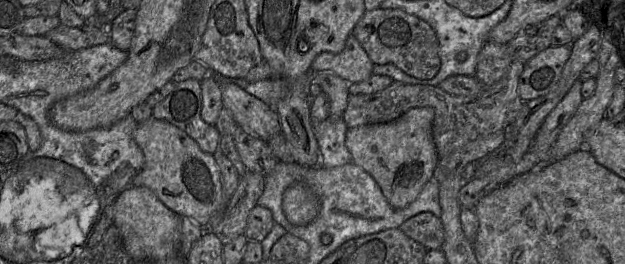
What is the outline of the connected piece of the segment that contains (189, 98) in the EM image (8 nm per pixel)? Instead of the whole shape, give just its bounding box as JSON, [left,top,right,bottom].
[152,79,219,154]

